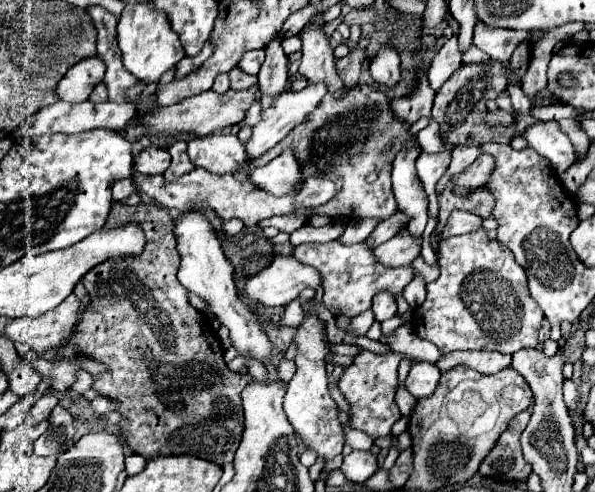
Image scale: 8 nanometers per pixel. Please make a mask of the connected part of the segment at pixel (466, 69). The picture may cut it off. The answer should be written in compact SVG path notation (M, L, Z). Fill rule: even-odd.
M522 41L522 45L518 45L518 49L512 53L512 59L508 61L508 65L488 59L486 63L464 63L460 69L456 69L452 73L452 77L438 89L438 93L434 97L434 107L432 107L432 117L440 123L440 133L450 143L450 147L480 145L486 141L510 143L510 139L516 133L518 123L514 121L512 125L488 125L484 119L488 113L486 103L490 99L498 99L502 93L506 93L508 81L512 77L522 81L522 77L528 69L528 63L530 63L530 43Z

